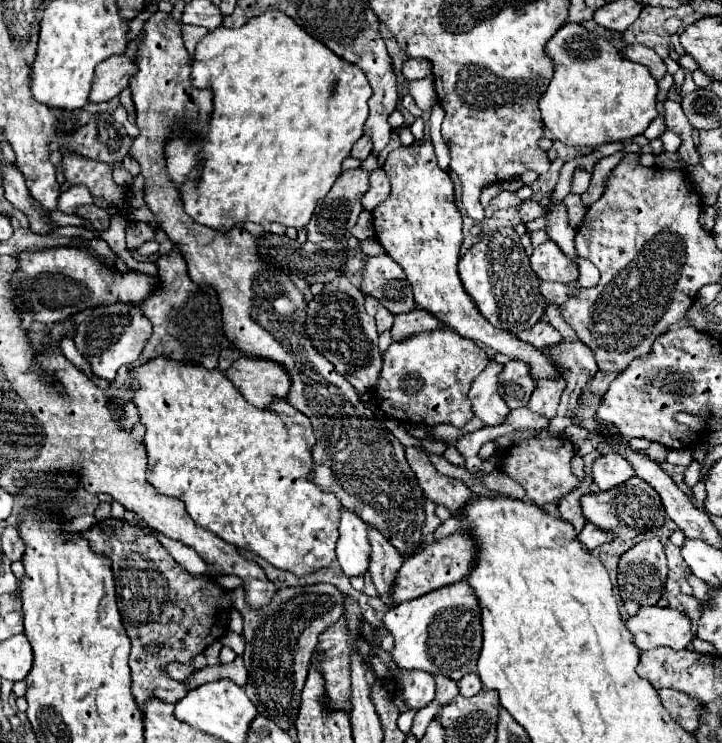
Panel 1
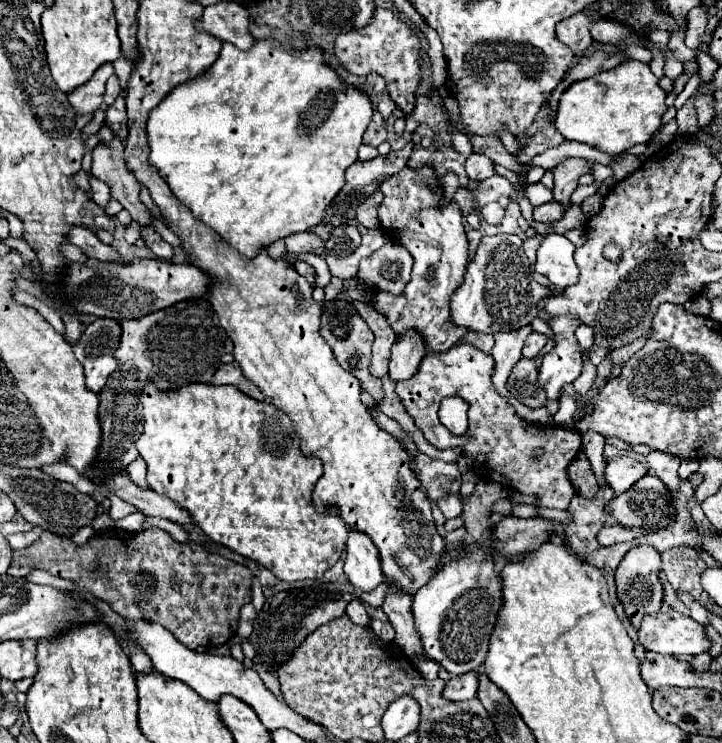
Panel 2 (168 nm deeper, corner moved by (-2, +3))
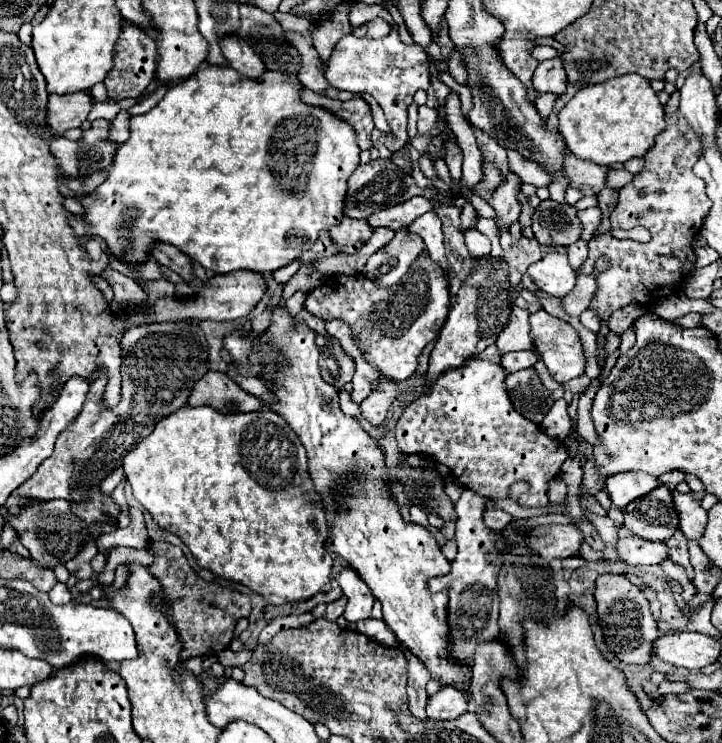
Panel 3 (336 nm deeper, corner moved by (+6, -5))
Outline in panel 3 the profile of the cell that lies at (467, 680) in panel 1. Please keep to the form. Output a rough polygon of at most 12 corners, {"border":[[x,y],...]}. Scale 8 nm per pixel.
{"border":[[455,685],[427,699],[429,719],[457,719],[469,699]]}

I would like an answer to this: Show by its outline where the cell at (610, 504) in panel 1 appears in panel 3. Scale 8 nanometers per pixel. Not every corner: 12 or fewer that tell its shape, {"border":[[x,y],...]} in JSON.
{"border":[[665,485],[623,507],[623,527],[665,541],[679,527]]}

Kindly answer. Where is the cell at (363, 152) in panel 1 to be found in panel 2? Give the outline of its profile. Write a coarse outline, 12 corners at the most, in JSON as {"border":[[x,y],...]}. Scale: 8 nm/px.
{"border":[[379,111],[363,135],[365,145],[379,147],[387,137]]}

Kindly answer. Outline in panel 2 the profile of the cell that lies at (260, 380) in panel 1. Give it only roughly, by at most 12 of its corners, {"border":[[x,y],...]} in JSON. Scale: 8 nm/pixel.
{"border":[[235,361],[221,365],[213,385],[233,385],[258,401],[266,396]]}

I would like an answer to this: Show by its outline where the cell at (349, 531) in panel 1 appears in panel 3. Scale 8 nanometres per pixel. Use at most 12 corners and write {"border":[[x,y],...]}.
{"border":[[347,565],[337,583],[347,595],[345,619],[371,617],[373,601],[369,587]]}

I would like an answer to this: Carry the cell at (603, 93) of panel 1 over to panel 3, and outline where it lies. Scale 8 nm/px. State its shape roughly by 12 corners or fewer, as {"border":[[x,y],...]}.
{"border":[[627,73],[581,87],[557,131],[609,167],[645,155],[665,111]]}

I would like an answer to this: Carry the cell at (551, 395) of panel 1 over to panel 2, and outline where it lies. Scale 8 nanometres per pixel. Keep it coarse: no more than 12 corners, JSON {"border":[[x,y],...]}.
{"border":[[549,315],[555,347],[539,381],[549,399],[579,377],[579,319]]}

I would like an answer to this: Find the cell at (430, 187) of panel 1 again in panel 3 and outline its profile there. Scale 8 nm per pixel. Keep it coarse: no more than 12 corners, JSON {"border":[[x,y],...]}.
{"border":[[421,251],[391,291],[329,277],[305,309],[339,317],[393,381],[415,373],[449,311]]}

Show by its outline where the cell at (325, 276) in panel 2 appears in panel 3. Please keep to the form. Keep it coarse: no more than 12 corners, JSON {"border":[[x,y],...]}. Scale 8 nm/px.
{"border":[[297,291],[286,300],[290,315],[296,316],[303,310],[307,294]]}

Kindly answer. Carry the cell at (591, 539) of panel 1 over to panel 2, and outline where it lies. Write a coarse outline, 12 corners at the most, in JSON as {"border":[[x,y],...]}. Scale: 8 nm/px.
{"border":[[605,525],[599,543],[609,547],[633,541],[635,531],[621,525]]}

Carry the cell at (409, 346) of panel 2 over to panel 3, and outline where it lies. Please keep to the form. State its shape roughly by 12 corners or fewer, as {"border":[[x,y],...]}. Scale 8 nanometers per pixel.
{"border":[[383,377],[361,405],[375,425],[387,419],[399,385]]}

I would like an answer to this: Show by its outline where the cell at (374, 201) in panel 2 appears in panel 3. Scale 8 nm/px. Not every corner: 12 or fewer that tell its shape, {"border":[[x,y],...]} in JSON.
{"border":[[345,217],[329,229],[343,253],[355,253],[371,237],[367,219]]}

